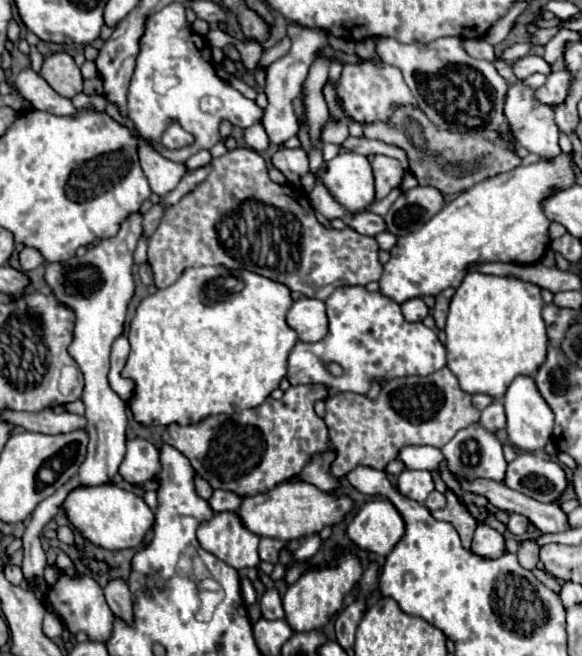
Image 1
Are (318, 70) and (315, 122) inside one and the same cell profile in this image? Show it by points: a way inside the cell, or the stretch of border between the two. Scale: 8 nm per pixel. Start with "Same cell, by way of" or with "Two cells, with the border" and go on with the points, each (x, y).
Same cell, by way of (314, 96)

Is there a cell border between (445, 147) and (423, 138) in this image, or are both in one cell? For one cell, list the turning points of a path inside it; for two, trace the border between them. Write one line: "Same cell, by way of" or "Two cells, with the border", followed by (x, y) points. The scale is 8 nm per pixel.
Same cell, by way of (430, 146)

